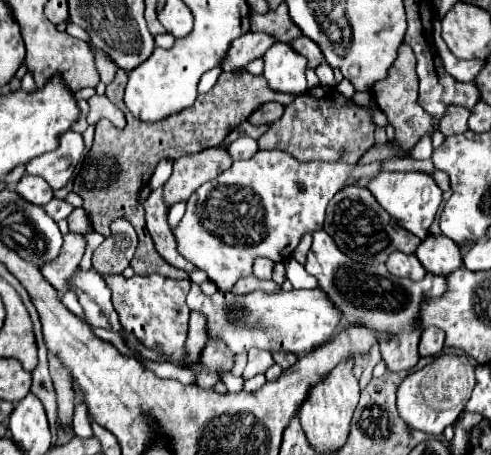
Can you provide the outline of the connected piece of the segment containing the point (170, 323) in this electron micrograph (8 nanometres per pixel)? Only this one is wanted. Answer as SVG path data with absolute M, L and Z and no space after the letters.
M124 275L106 277L106 285L112 291L112 303L116 313L120 315L122 327L126 333L134 335L146 349L158 351L166 355L174 365L184 367L188 353L186 353L186 339L188 339L188 305L186 295L190 289L190 281L166 279L162 275L134 275L126 279Z

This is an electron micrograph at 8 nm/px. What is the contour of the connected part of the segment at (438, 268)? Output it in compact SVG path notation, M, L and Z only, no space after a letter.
M446 235L426 237L416 249L416 257L428 273L440 275L440 277L448 277L450 273L462 267L460 249Z

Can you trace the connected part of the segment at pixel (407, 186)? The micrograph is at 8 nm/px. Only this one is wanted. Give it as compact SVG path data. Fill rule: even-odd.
M384 171L368 183L368 189L400 227L408 229L410 233L414 233L420 239L424 239L428 235L428 227L434 221L436 211L442 203L442 191L428 173L420 173L420 171L410 171L410 173Z

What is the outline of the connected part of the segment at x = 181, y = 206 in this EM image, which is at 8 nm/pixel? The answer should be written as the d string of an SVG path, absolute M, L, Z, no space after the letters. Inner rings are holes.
M179 202L174 204L169 211L168 214L168 224L171 229L174 229L176 225L179 223L180 219L183 217L186 210L186 203Z

